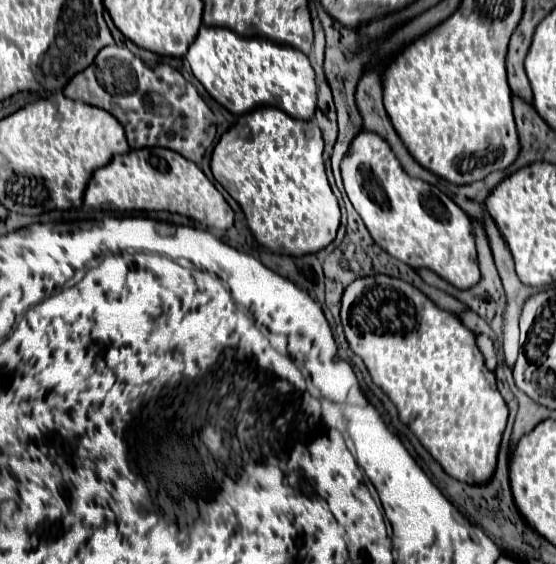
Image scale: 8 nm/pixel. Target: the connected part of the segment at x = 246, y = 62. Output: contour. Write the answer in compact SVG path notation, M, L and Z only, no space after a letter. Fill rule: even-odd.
M203 25L189 45L187 61L207 93L235 115L249 113L255 107L277 107L293 119L305 121L315 113L315 71L307 55L295 47L273 43L263 37L241 37L227 27Z

